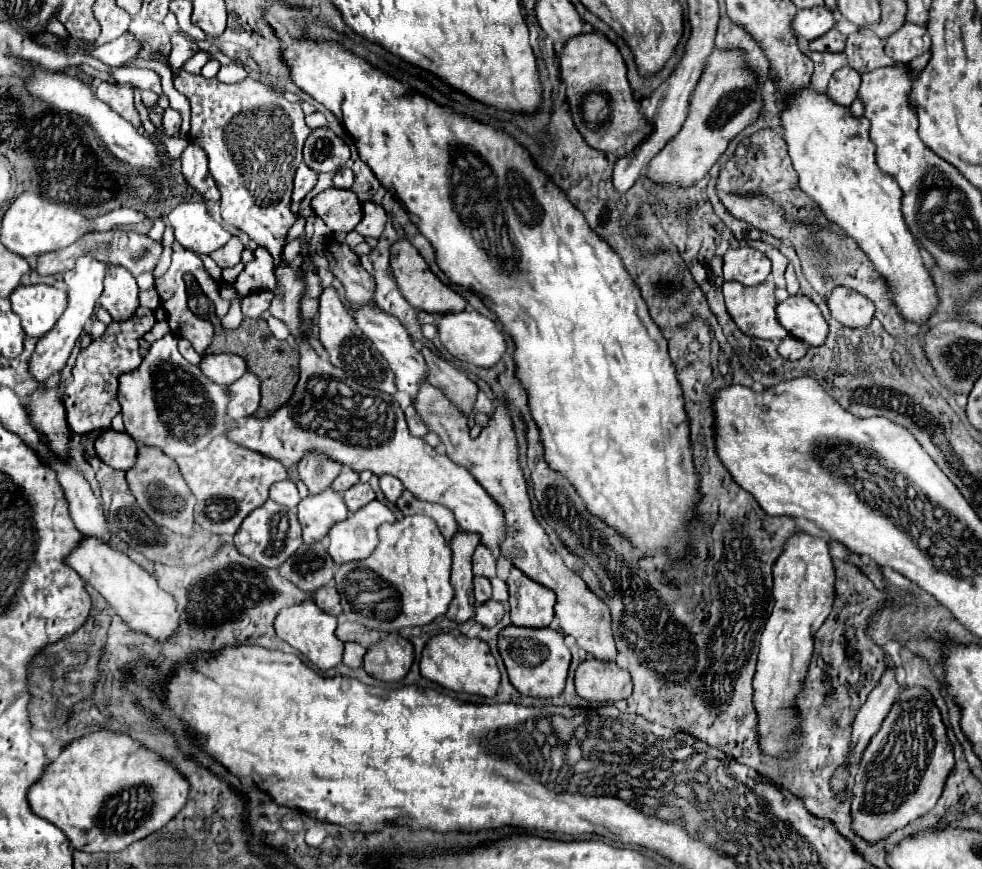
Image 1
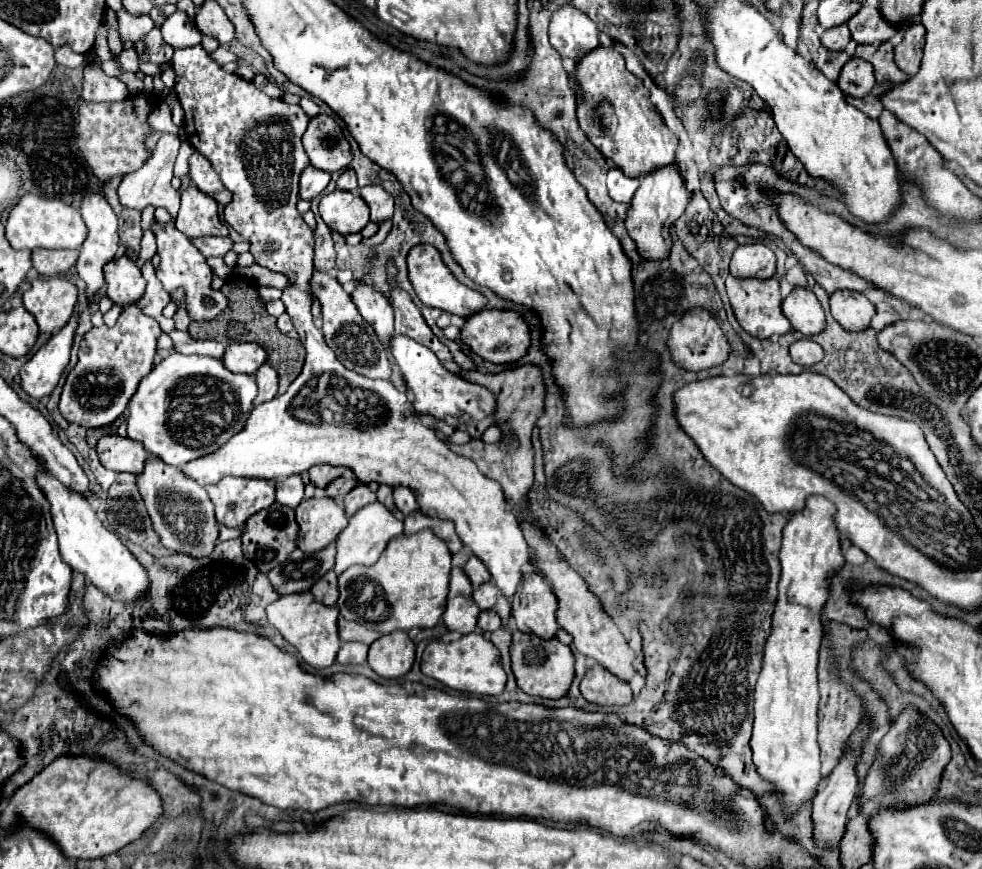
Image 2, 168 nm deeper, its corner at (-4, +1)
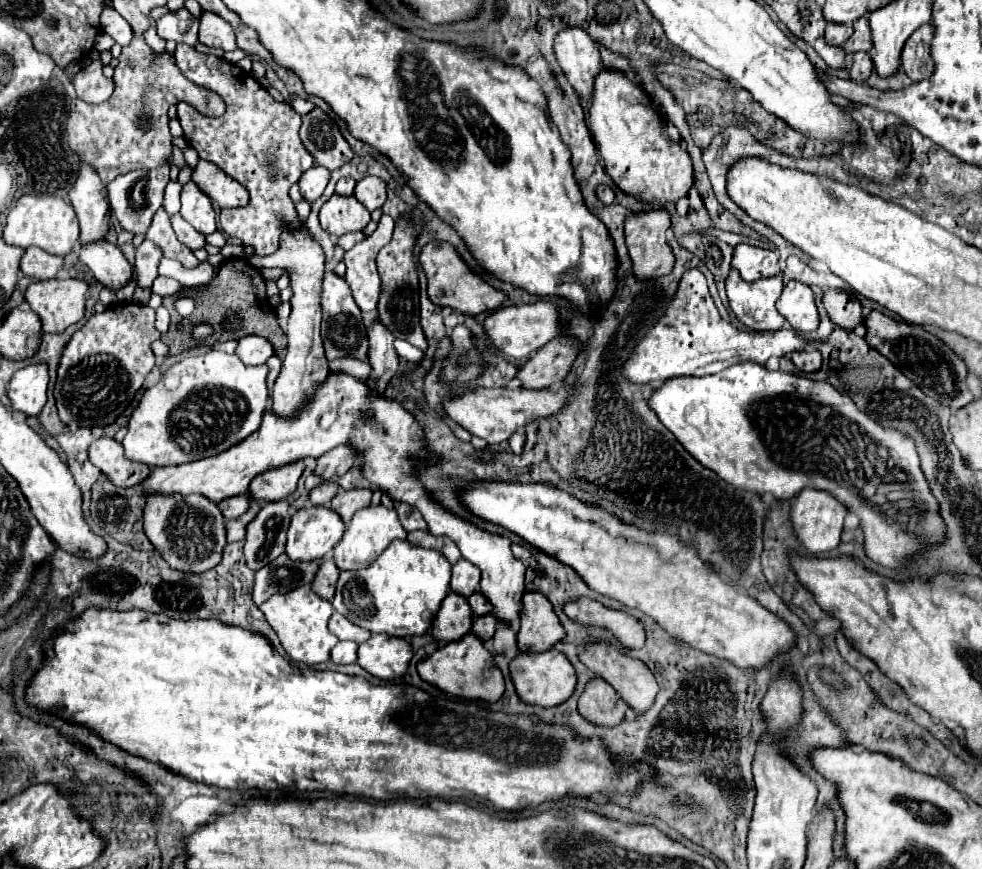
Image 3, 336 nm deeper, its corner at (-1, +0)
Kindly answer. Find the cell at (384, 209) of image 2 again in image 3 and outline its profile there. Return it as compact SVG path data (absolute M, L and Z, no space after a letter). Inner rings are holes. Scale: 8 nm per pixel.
M376 176L364 178L356 184L354 196L360 204L366 206L368 212L372 212L376 208L382 208L382 204L386 202L386 184Z

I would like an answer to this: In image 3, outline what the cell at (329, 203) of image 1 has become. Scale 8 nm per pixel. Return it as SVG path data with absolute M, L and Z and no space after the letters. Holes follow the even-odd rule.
M334 194L320 208L320 224L332 236L358 232L370 222L370 212L354 198Z

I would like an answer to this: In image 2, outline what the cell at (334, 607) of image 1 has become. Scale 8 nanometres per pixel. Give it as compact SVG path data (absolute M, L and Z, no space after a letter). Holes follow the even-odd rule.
M327 571L313 587L311 587L313 597L323 603L323 605L335 605L337 597L339 597L339 589L337 589L337 575L335 571Z

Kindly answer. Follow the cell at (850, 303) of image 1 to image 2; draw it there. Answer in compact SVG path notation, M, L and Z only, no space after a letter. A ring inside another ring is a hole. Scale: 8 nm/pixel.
M839 289L831 295L831 313L845 331L865 331L875 315L875 307L863 293Z

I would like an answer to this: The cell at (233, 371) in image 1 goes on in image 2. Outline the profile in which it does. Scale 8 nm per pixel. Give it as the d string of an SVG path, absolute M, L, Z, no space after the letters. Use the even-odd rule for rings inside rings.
M237 343L229 345L223 363L233 373L253 375L267 361L267 351L259 343Z

